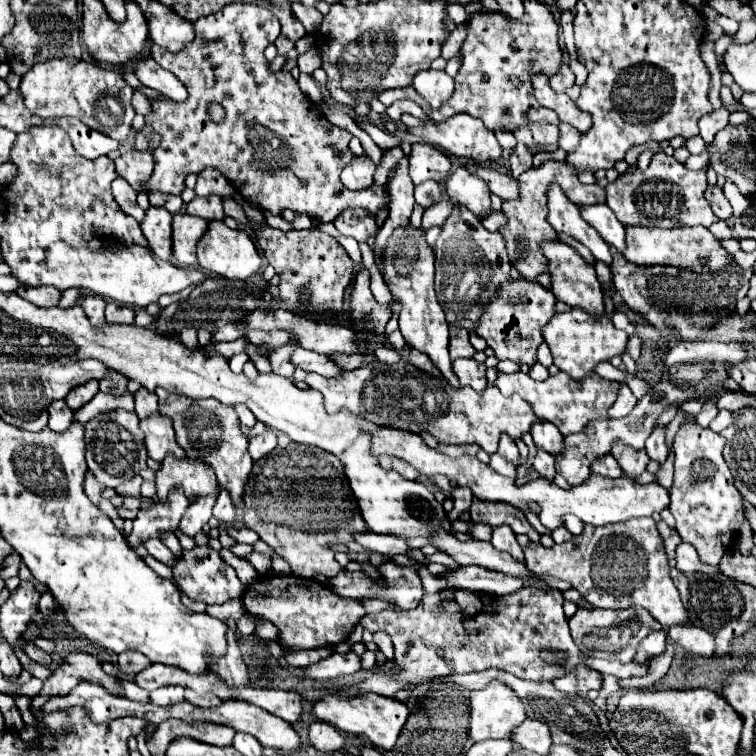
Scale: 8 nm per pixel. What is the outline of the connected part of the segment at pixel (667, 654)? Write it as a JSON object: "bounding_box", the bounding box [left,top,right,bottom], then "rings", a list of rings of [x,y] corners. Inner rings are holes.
{"bounding_box":[620,645,674,688],"rings":[[[667,645],[666,651],[650,661],[649,673],[643,677],[620,679],[621,688],[647,688],[663,679],[671,665],[674,646]]]}

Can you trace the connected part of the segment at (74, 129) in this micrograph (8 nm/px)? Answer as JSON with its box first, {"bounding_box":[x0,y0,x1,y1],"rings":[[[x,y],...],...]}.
{"bounding_box":[47,118,119,159],"rings":[[[77,118],[53,119],[53,121],[47,121],[47,125],[61,125],[67,131],[75,151],[87,159],[97,159],[97,157],[107,155],[109,151],[119,147],[117,141],[105,137],[103,133],[89,129]]]}

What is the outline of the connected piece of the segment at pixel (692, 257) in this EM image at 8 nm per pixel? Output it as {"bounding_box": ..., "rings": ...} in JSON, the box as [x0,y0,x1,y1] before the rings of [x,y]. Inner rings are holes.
{"bounding_box":[623,225,735,273],"rings":[[[697,225],[693,235],[687,235],[687,227],[673,229],[645,229],[645,227],[625,227],[627,229],[627,249],[623,257],[635,265],[671,265],[677,269],[689,269],[693,273],[719,271],[725,265],[735,263],[735,257],[721,245],[721,241],[705,227]]]}

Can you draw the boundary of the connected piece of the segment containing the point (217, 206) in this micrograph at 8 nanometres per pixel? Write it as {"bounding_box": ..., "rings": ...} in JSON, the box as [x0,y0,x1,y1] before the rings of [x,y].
{"bounding_box":[187,195,225,221],"rings":[[[217,195],[195,197],[191,203],[187,203],[187,213],[197,215],[197,217],[205,217],[209,221],[223,219],[223,215],[225,215],[223,205],[221,205],[221,197],[217,197]]]}

